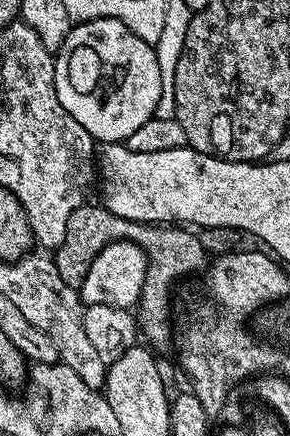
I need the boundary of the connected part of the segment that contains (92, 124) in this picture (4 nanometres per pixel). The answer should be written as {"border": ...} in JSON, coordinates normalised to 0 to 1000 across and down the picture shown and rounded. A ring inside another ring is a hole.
{"border":[[[314,44],[293,53],[266,50],[238,71],[228,94],[214,94],[207,115],[190,119],[186,126],[190,149],[207,163],[207,190],[193,197],[193,220],[200,232],[214,232],[214,250],[228,250],[228,259],[241,259],[241,268],[255,268],[255,278],[269,278],[269,287],[283,287],[283,296],[297,296],[297,305],[310,305],[321,321],[345,328],[438,323],[448,305],[462,305],[462,296],[483,294],[486,287],[503,287],[503,278],[534,266],[552,216],[566,197],[572,197],[572,172],[545,149],[538,122],[541,110],[528,101],[490,94],[490,85],[466,80],[445,62],[421,57],[421,48],[403,44]]]}

